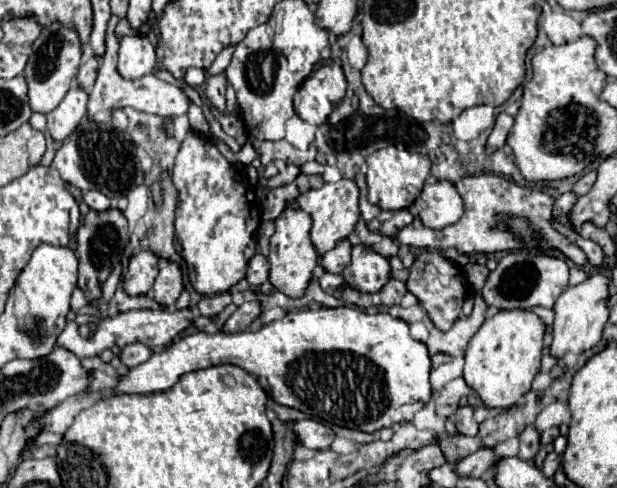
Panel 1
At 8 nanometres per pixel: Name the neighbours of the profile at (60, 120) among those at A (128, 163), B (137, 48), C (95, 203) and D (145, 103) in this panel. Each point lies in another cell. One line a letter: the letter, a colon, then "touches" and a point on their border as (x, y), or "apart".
A: touches (73, 130)
B: apart
C: apart
D: touches (86, 105)

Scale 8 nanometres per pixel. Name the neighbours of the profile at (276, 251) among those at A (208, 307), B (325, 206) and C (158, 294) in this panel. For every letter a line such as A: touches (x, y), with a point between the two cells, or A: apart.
A: apart
B: touches (310, 227)
C: apart

